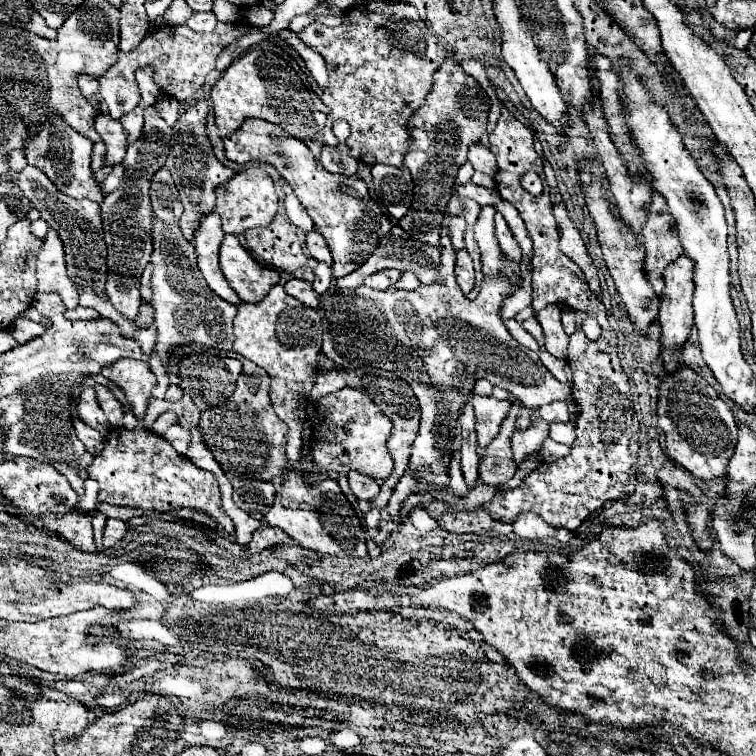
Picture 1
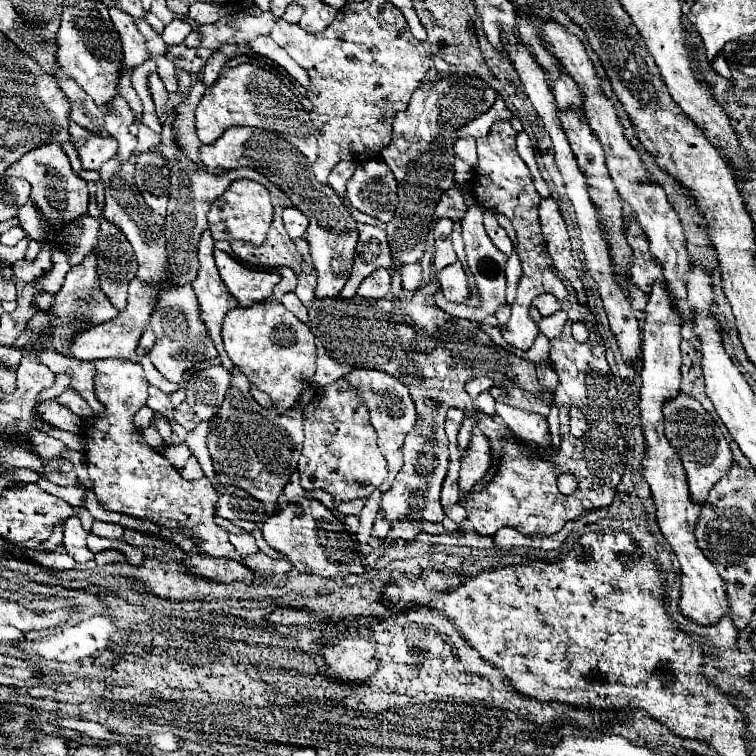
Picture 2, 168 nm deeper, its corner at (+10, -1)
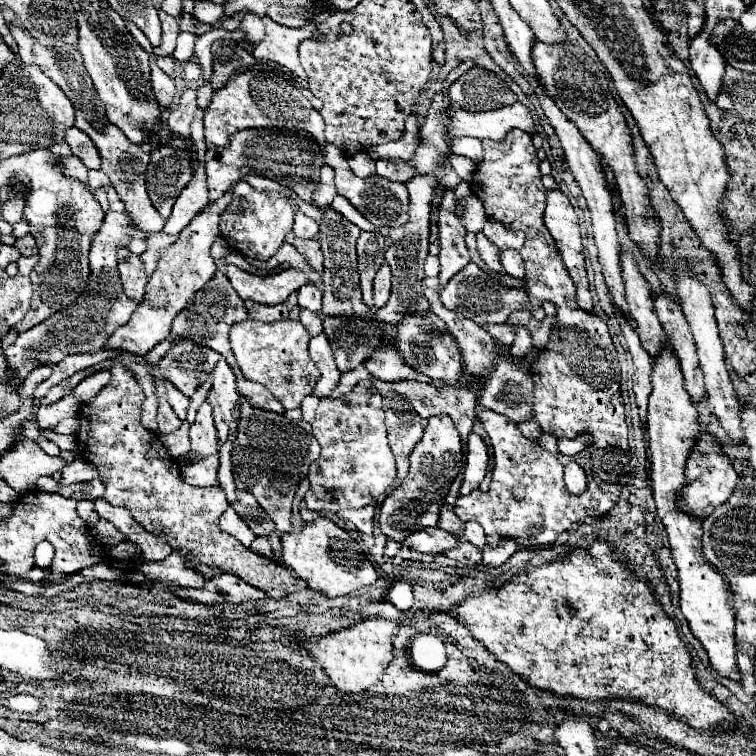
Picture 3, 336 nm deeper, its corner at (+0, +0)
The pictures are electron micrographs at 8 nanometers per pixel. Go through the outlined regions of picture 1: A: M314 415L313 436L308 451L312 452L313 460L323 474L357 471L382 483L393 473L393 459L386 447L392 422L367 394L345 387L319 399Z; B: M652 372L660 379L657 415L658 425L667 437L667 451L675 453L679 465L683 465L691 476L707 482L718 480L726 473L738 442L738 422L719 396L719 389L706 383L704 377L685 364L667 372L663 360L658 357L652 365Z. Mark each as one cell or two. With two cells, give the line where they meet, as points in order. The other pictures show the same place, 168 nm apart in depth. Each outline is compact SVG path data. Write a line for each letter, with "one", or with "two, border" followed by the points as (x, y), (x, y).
A: one
B: one

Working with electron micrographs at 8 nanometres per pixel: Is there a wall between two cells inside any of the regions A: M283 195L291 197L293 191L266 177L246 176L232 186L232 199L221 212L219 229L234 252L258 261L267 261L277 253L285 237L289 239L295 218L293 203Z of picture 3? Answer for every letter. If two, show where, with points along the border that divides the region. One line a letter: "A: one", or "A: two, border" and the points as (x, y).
A: two, border (244, 181), (250, 183), (258, 190), (276, 190), (283, 194)

